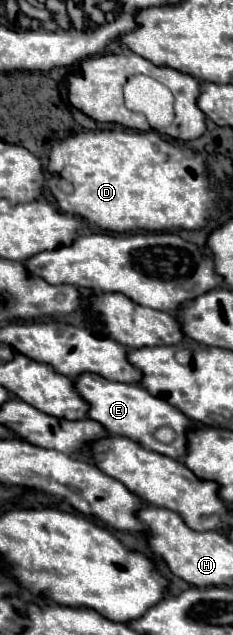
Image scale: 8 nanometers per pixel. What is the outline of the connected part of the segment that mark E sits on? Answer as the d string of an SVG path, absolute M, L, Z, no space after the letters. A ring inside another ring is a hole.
M84 372L76 378L74 382L74 390L82 396L82 400L90 406L88 408L88 418L98 422L100 426L104 426L110 434L114 436L124 436L134 440L136 444L150 448L158 454L170 456L174 460L182 458L186 452L186 428L192 424L180 410L176 410L174 406L170 406L168 402L164 402L162 398L156 398L152 394L148 394L142 386L138 384L122 384L122 382L110 382L98 374L90 374ZM162 426L170 426L176 432L174 442L164 444L160 440L156 440L156 430Z

